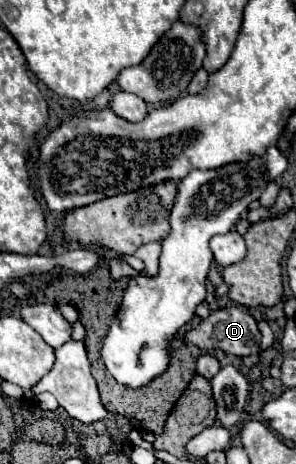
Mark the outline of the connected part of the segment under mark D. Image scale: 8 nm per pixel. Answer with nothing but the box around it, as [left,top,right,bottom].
[185,306,261,358]

